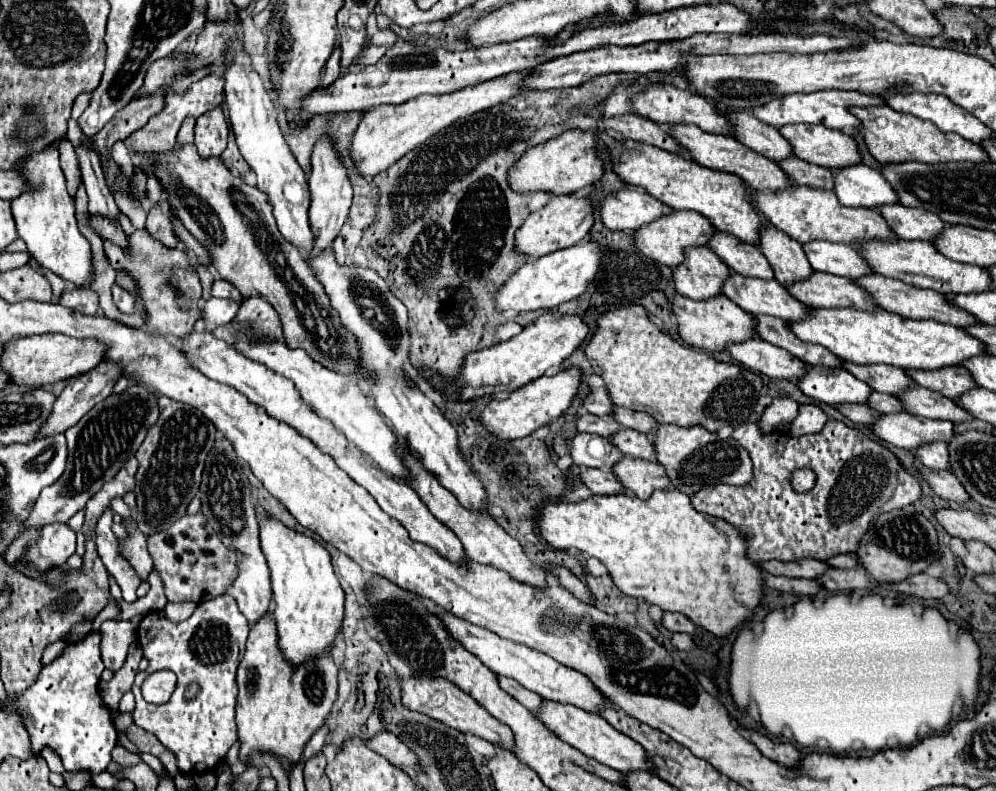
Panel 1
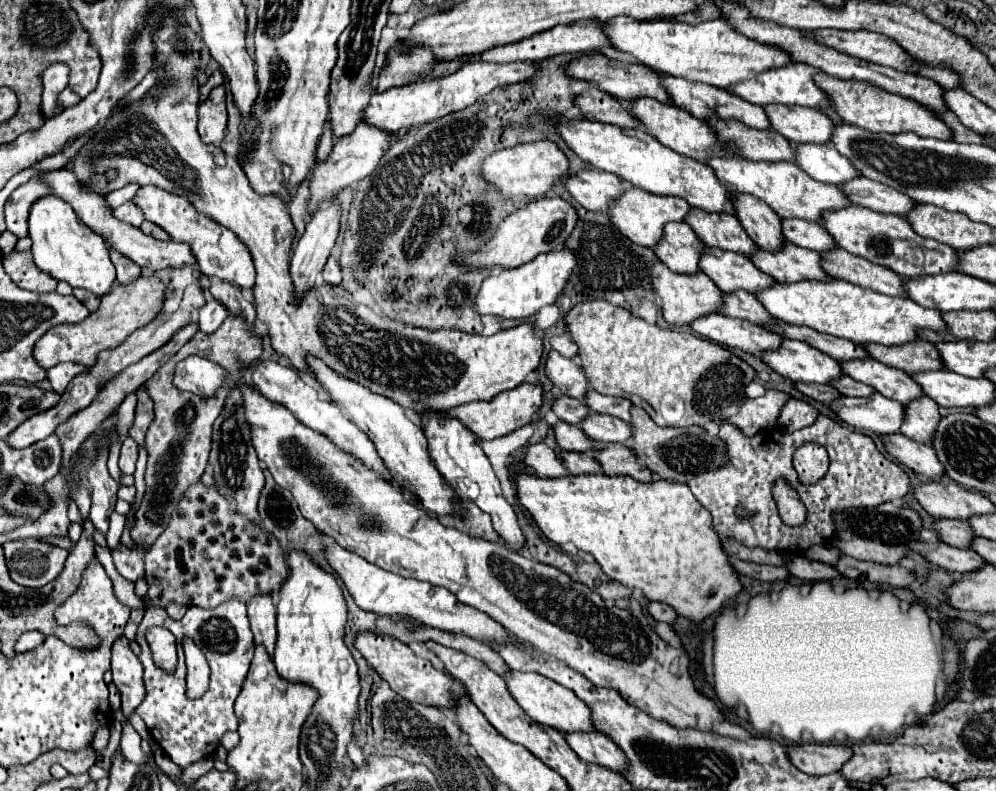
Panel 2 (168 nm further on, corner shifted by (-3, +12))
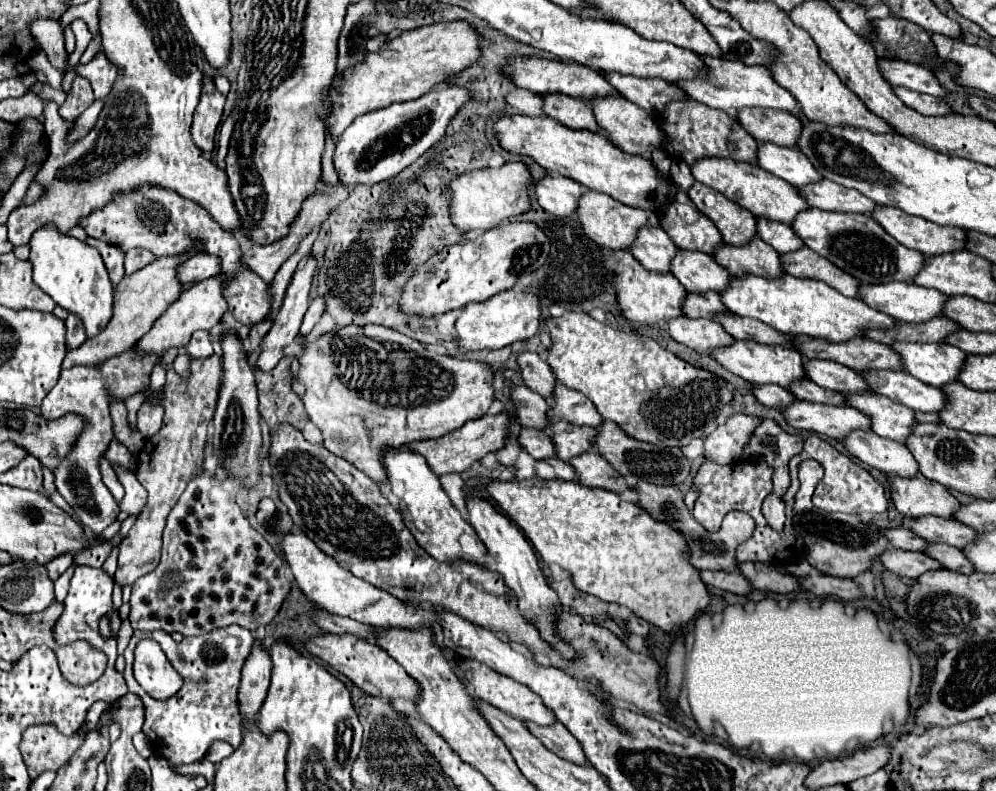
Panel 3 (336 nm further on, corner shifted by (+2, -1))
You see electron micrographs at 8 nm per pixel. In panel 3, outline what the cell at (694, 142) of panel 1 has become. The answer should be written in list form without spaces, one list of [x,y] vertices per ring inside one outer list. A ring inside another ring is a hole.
[[[606,95],[606,97],[592,97],[592,113],[596,117],[598,127],[604,131],[604,135],[608,137],[608,141],[612,145],[616,145],[618,149],[626,151],[626,153],[634,153],[634,155],[642,155],[648,157],[654,149],[662,149],[666,143],[664,133],[656,127],[654,119],[642,111],[640,107],[636,107],[634,103],[628,103],[628,99],[620,97],[620,95]]]

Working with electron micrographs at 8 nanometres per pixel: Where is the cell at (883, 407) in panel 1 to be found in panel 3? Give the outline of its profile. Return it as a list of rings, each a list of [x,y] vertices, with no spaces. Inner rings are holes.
[[[800,379],[800,383],[794,381],[788,387],[788,391],[796,399],[804,399],[804,401],[812,401],[812,403],[826,403],[826,405],[844,405],[844,395],[830,391],[830,389],[822,389],[808,379]]]

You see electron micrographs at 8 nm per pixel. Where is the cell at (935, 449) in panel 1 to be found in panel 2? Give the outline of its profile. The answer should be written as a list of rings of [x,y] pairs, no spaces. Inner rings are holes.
[[[919,398],[917,402],[911,402],[905,406],[905,422],[901,426],[901,434],[907,438],[931,444],[935,436],[935,428],[939,426],[939,406],[931,398]]]

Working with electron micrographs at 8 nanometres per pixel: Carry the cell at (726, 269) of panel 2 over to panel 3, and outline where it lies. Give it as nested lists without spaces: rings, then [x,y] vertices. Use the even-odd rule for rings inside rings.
[[[676,249],[676,255],[670,263],[670,273],[684,285],[686,291],[722,291],[730,281],[730,273],[720,267],[712,255],[700,251]]]

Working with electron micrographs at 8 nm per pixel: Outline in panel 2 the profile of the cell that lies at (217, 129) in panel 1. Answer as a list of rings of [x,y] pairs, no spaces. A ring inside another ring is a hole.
[[[213,88],[209,98],[199,106],[199,136],[205,144],[219,146],[227,132],[225,88]]]

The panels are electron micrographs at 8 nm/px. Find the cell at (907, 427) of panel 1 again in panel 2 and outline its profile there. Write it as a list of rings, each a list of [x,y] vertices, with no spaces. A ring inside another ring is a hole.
[[[883,394],[869,398],[839,398],[829,408],[857,430],[869,430],[873,434],[895,434],[905,420],[905,406],[897,400],[889,400]]]

